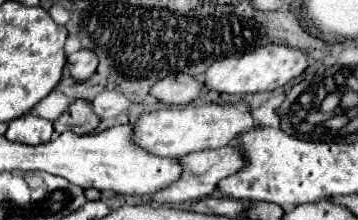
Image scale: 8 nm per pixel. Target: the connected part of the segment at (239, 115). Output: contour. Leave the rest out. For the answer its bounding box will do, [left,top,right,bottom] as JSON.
[135,103,259,157]

